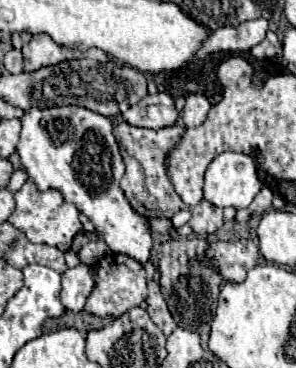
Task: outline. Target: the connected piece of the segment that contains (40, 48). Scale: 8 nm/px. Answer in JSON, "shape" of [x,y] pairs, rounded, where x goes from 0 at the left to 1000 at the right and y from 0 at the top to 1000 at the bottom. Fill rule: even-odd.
{"shape":[[[149,90],[108,95],[101,117],[74,128],[74,149],[81,149],[81,193],[122,193],[155,177],[189,177],[203,166],[270,160],[270,155],[304,155],[338,171],[365,166],[365,149],[338,133],[297,133],[297,139],[223,133],[216,122],[196,122],[176,101],[155,101]]]}

